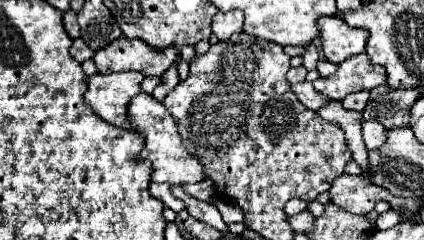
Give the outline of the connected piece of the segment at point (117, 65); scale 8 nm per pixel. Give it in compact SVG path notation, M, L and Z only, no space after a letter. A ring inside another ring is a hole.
M120 37L118 41L112 41L112 45L98 49L94 63L100 73L118 73L132 69L140 71L142 75L164 75L176 57L178 51L172 45L164 51L158 51L142 39Z

